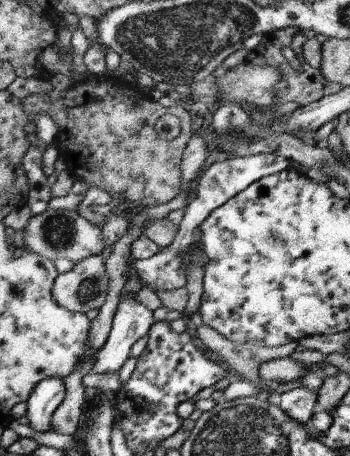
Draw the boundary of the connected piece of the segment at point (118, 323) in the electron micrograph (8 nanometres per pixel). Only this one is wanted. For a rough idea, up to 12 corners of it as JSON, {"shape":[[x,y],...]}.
{"shape":[[130,266],[95,373],[119,371],[154,322],[133,301],[141,280]]}

